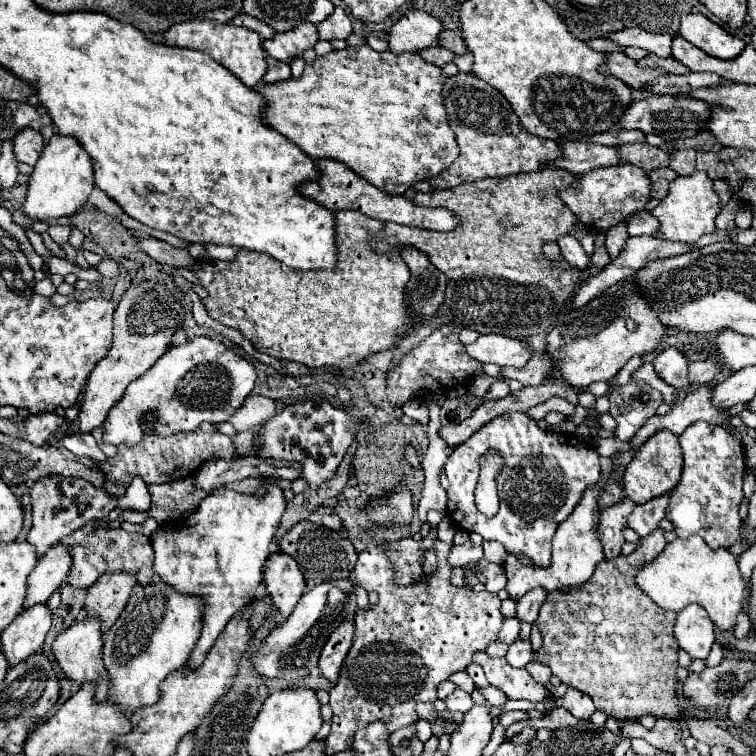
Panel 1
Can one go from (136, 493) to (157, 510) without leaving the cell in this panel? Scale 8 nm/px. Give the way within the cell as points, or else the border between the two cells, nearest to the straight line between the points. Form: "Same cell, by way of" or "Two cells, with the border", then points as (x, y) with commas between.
Two cells, with the border (122, 514), (124, 510), (127, 509), (140, 512), (145, 512), (150, 509), (151, 494), (149, 494), (149, 488), (147, 488), (147, 485)

